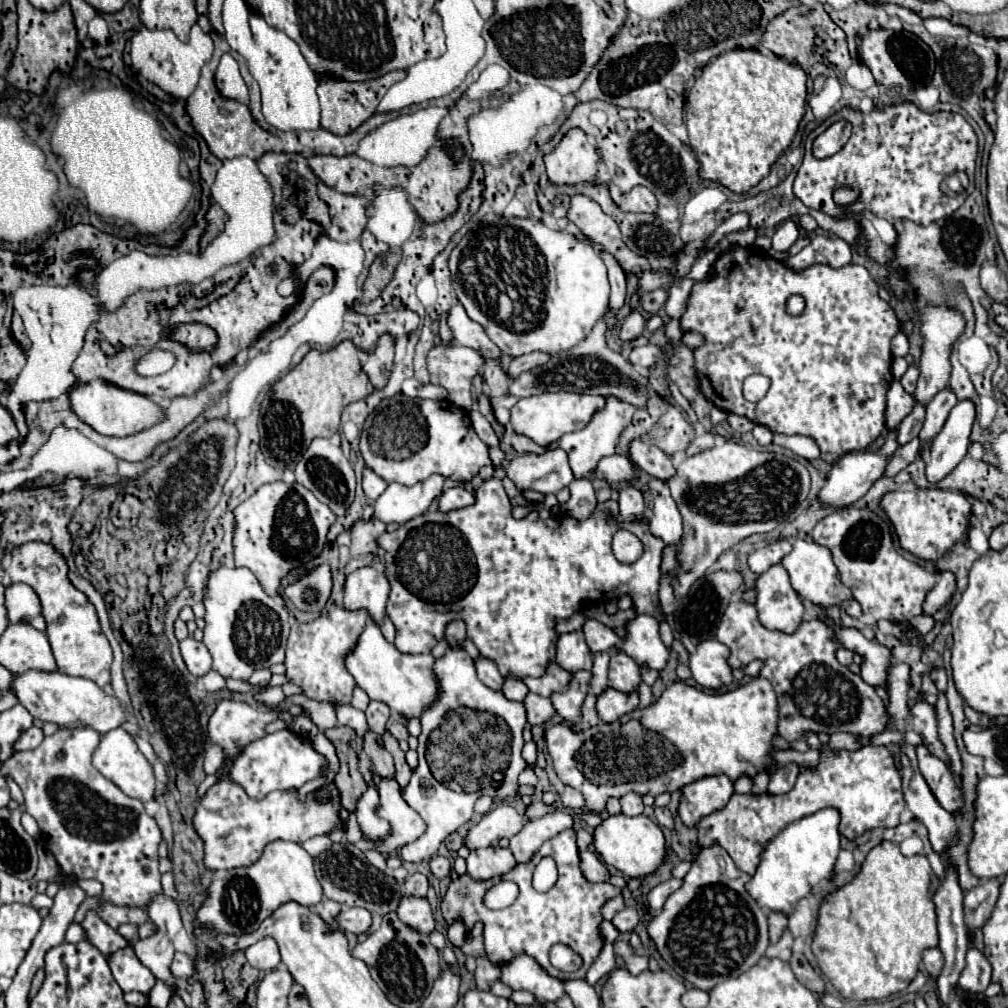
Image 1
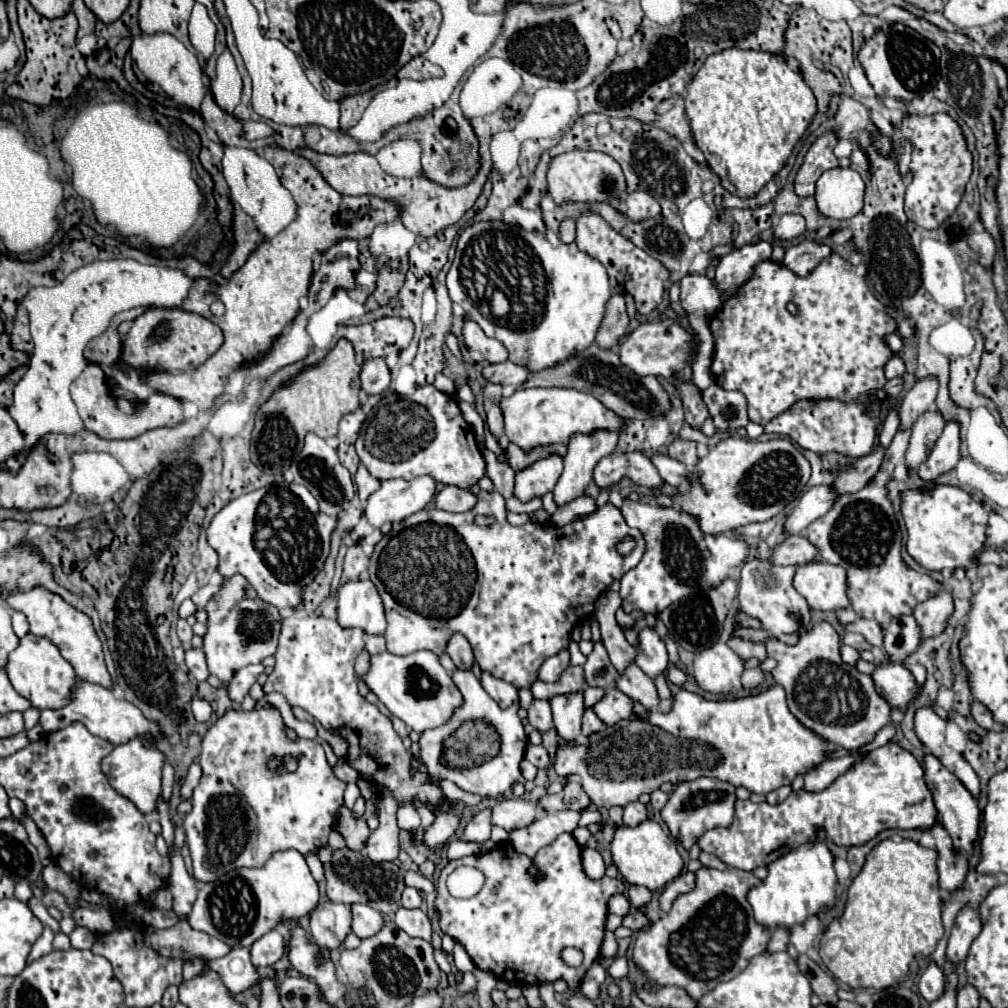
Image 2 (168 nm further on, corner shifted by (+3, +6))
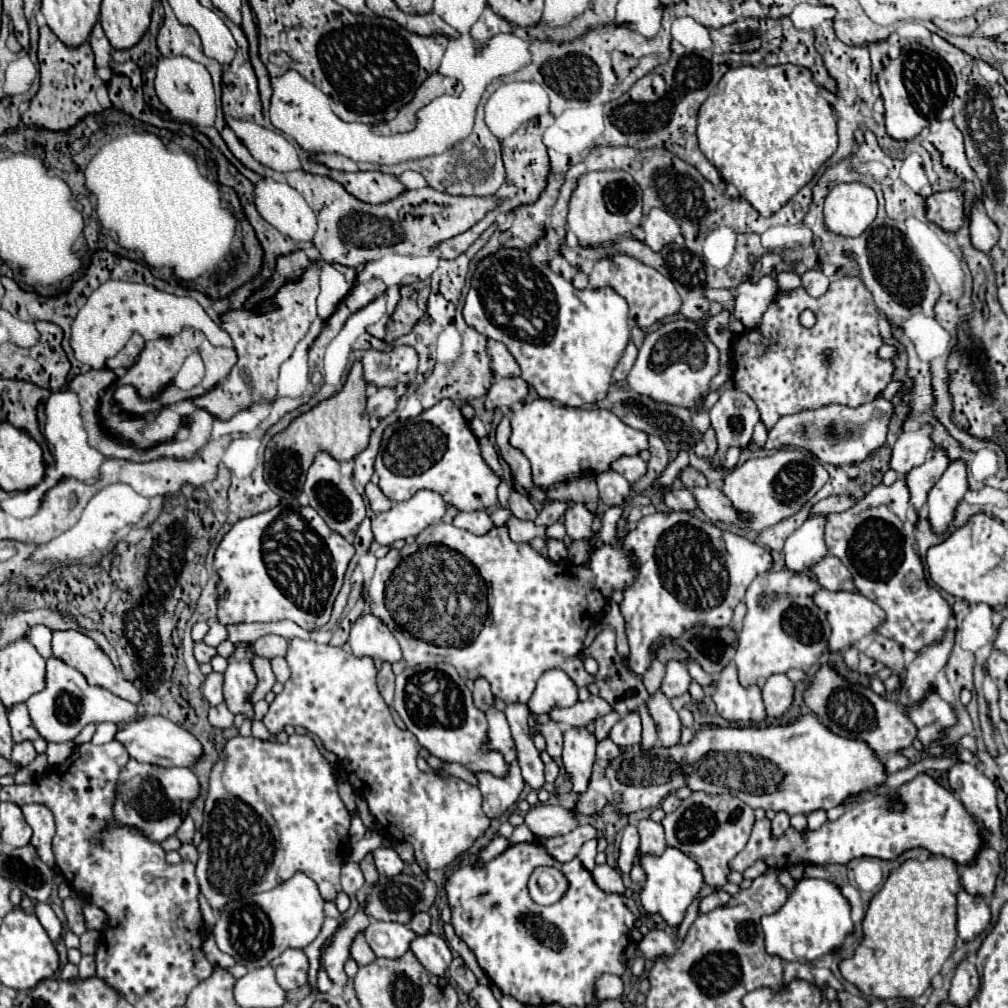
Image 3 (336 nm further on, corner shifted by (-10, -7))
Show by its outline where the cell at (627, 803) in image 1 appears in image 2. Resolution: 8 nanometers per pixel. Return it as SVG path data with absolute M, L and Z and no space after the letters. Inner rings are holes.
M630 802L624 806L624 824L638 826L638 822L648 820L648 810L642 802Z

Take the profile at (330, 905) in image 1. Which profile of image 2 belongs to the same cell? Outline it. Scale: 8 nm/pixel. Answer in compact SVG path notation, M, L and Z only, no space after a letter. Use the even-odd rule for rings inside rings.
M324 902L310 912L310 936L322 950L336 950L352 932L350 906Z

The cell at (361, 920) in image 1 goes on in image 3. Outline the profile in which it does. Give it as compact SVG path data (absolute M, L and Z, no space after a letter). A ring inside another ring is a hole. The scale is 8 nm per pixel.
M371 921L365 929L365 939L377 957L399 957L409 949L415 933L401 923L387 921Z

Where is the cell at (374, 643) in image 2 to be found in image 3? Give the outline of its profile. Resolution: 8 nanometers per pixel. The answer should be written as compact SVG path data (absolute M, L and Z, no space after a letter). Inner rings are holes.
M383 663L379 675L377 675L377 687L379 687L379 693L383 695L385 703L391 707L393 703L393 689L395 689L395 673L391 669L391 663Z

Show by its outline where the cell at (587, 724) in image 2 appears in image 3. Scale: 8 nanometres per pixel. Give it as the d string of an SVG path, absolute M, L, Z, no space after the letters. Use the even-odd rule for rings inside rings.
M609 737L607 739L601 739L599 743L597 743L597 757L601 757L601 759L615 759L615 755L619 755L621 753L621 749L619 749L619 745L615 745Z

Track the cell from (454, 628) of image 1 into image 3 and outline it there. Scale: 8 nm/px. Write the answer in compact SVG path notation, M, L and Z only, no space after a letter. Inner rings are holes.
M477 677L477 679L475 679L473 699L475 699L475 705L477 705L481 711L487 711L487 709L493 705L493 693L491 693L491 685L487 683L487 679L483 679L483 677Z

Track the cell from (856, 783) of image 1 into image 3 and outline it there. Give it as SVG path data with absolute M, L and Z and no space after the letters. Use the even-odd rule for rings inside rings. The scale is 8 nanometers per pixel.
M919 773L897 789L875 793L869 799L853 805L839 819L827 821L817 831L797 831L789 827L781 837L775 839L769 819L755 821L747 847L729 861L729 869L743 873L759 859L765 861L767 871L789 869L795 865L847 865L857 857L897 859L903 851L915 847L925 847L933 855L945 855L957 863L969 863L975 859L981 845L983 837L979 833L979 825L965 811L961 801L957 801L955 795L941 787L933 777L929 777L927 773ZM895 801L899 801L903 809L895 811Z

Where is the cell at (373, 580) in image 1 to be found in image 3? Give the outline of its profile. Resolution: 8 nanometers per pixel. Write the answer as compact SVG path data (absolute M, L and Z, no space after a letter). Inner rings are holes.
M373 613L361 615L349 635L349 647L355 657L379 657L383 661L395 663L401 659L401 647L387 625Z

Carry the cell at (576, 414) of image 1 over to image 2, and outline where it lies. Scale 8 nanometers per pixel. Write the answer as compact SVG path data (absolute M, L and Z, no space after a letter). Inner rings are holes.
M518 388L510 398L500 402L506 436L510 442L530 452L536 446L548 446L554 442L568 444L574 434L592 434L596 430L624 430L622 418L608 410L592 394L566 388Z

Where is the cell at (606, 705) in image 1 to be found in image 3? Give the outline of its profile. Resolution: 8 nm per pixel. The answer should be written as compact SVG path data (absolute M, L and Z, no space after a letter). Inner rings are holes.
M631 711L631 713L627 713L625 717L621 717L621 719L613 725L609 737L611 737L619 747L631 747L631 745L639 743L639 741L641 741L641 719L639 719L639 713L637 713L637 711Z

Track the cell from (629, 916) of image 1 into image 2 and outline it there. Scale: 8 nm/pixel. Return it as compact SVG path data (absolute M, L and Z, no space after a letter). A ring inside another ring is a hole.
M632 910L632 912L628 912L624 916L624 924L622 926L626 926L626 928L630 928L630 930L636 932L636 930L646 928L646 924L648 924L648 918L640 910Z

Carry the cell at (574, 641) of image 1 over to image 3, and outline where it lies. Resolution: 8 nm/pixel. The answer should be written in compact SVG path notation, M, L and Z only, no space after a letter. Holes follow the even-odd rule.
M551 669L541 675L527 707L535 715L545 715L555 707L571 707L571 703L577 703L577 685L565 671Z

